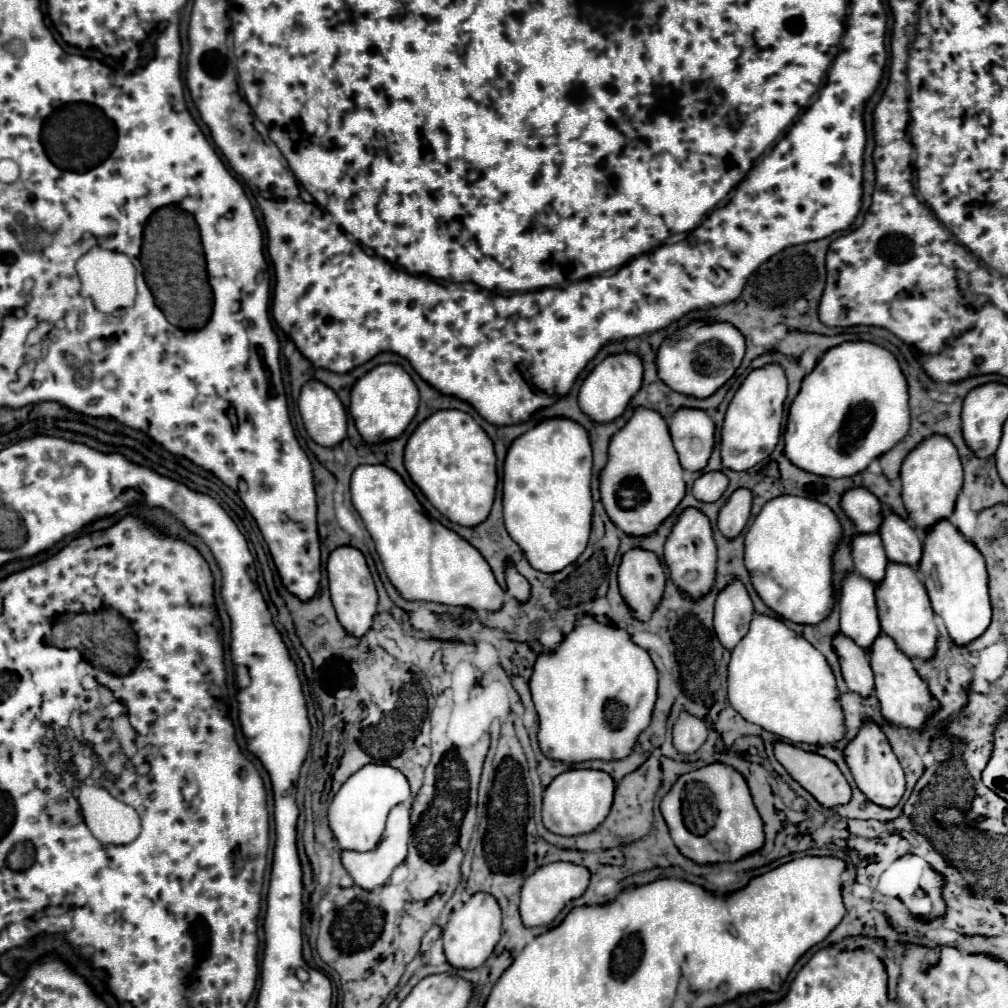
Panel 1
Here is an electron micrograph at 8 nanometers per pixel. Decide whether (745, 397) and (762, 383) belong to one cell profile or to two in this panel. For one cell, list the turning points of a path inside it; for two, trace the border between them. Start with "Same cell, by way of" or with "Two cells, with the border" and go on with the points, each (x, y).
Same cell, by way of (752, 387)

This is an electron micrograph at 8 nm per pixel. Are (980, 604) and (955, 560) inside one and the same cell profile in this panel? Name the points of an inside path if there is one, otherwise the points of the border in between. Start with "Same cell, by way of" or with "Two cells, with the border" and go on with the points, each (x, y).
Same cell, by way of (962, 582)

